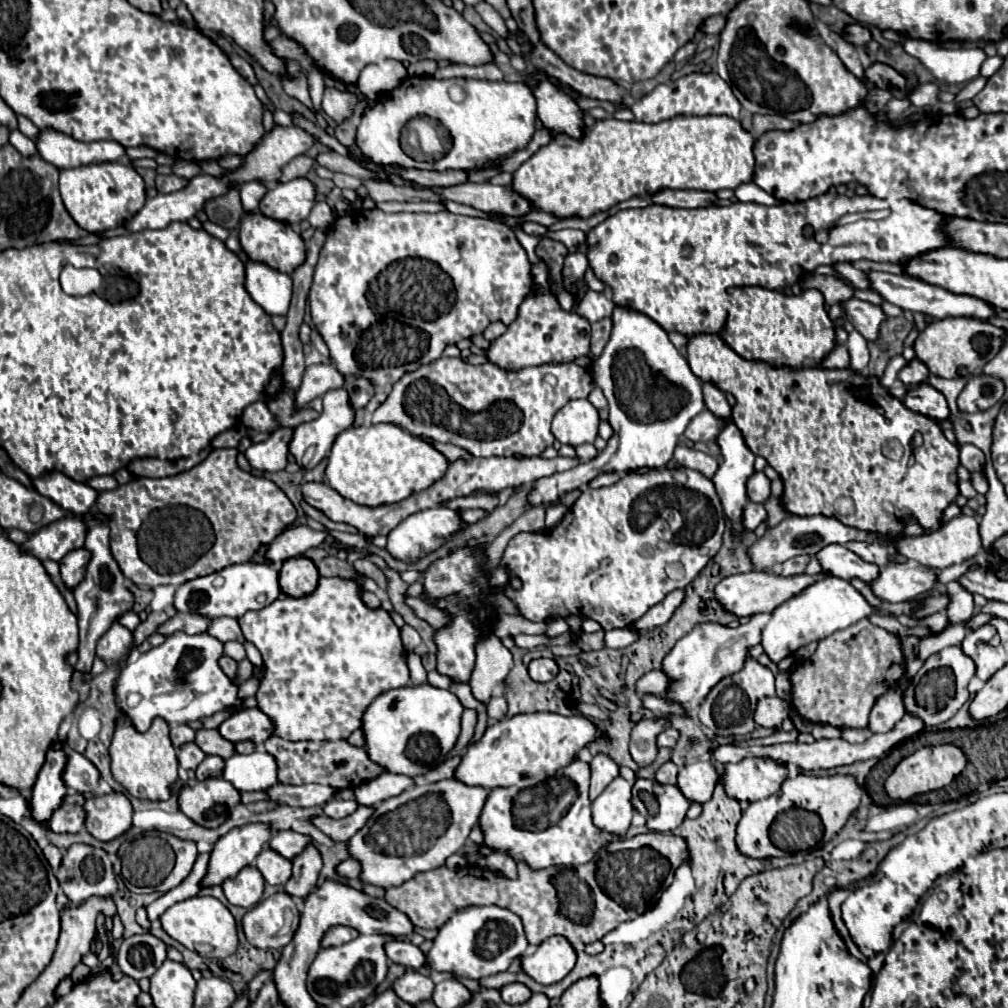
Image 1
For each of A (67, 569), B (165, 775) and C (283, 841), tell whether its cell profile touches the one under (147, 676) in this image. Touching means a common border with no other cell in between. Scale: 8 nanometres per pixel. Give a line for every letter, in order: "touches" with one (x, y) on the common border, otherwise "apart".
A: apart
B: touches (150, 723)
C: apart

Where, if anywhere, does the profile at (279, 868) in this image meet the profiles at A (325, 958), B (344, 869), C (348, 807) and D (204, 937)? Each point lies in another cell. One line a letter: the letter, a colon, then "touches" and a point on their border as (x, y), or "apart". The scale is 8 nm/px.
A: apart
B: apart
C: apart
D: apart

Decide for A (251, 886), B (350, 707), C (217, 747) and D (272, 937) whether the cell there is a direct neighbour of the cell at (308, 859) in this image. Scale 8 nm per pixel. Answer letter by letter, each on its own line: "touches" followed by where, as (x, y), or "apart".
A: apart
B: apart
C: apart
D: touches (289, 894)

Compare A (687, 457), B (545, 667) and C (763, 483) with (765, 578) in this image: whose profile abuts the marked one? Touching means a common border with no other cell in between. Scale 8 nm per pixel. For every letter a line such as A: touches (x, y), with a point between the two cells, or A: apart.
A: apart
B: apart
C: apart

